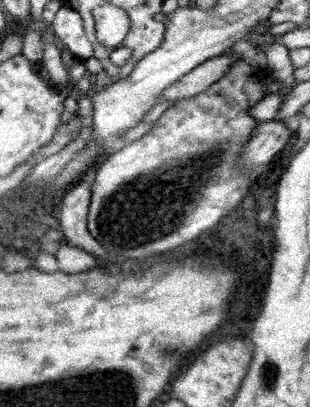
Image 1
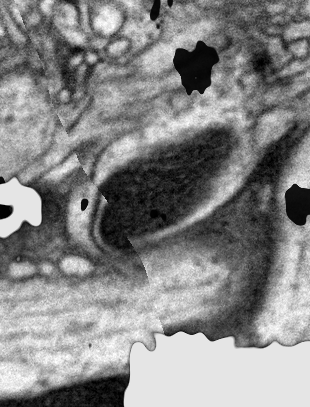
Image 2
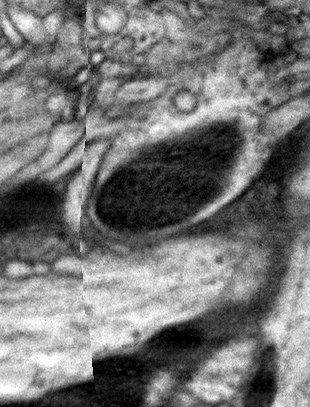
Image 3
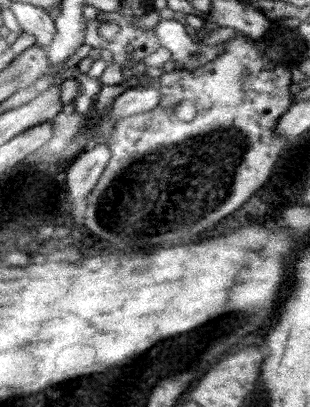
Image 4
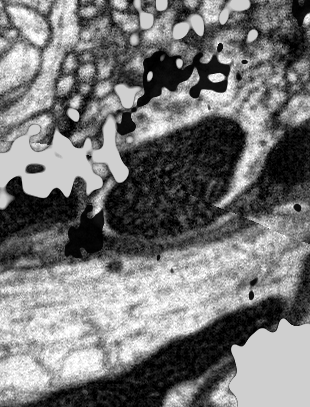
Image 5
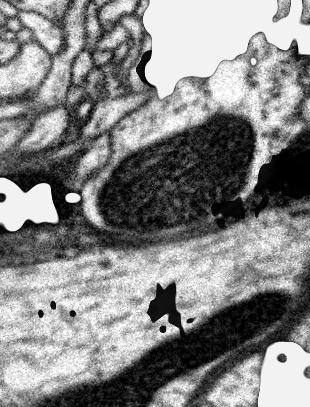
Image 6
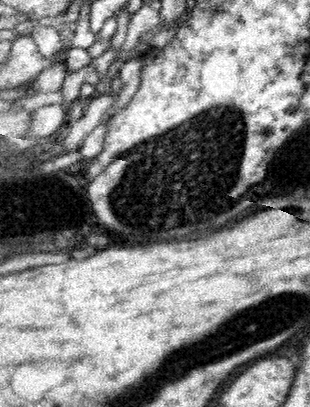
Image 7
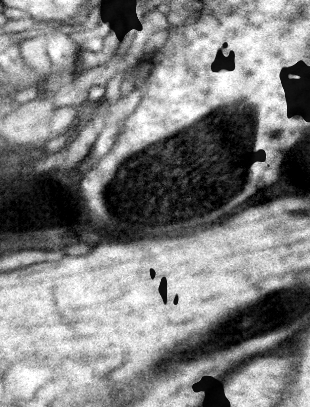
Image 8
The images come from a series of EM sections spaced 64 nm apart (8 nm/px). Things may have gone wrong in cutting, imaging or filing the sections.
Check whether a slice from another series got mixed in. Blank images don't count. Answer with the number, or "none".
none

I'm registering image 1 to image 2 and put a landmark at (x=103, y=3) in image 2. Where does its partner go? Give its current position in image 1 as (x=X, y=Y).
(x=107, y=12)

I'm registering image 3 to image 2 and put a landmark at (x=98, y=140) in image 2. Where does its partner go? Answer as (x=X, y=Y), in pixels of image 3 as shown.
(x=102, y=139)

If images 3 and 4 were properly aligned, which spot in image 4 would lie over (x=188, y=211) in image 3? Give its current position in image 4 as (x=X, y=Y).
(x=188, y=221)

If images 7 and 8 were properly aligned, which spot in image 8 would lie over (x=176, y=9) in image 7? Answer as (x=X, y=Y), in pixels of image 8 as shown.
(x=184, y=12)

